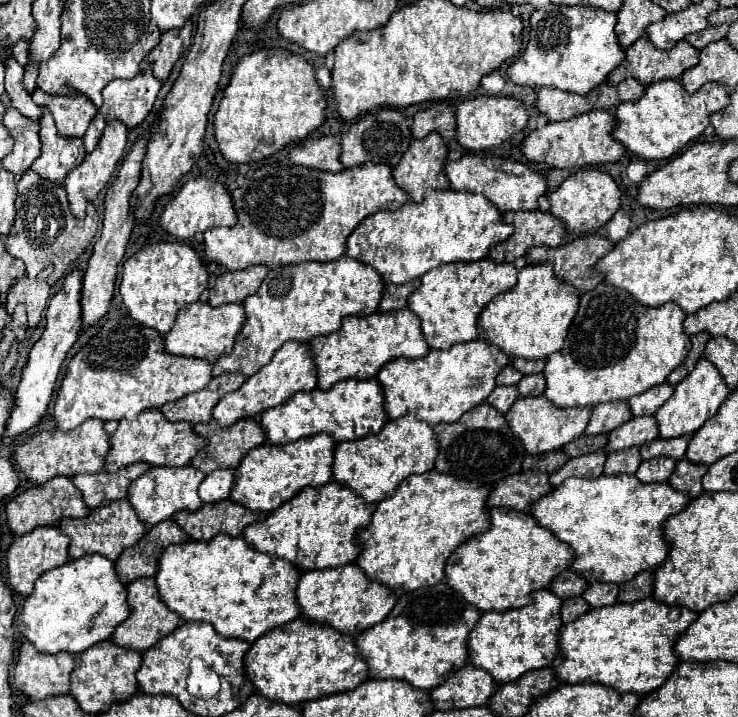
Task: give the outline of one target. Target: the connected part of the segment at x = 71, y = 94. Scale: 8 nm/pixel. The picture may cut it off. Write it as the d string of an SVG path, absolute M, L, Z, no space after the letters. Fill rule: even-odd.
M72 86L64 94L56 94L56 96L36 90L34 100L50 110L56 128L60 130L60 134L66 136L84 136L88 122L96 114L96 106L90 102L90 98L72 90Z

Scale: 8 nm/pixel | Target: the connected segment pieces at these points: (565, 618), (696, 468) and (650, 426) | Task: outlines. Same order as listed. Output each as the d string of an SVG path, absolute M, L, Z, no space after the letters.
M574 596L574 598L566 598L562 602L562 608L560 608L560 616L562 616L562 622L572 622L576 618L580 618L584 612L588 612L590 606L584 602L582 596Z
M686 458L678 460L676 462L676 470L672 472L672 476L668 478L668 484L676 490L676 492L682 492L690 498L696 498L702 494L702 476L706 474L708 466L704 464L694 464L694 462L688 462Z
M638 416L630 418L626 424L614 428L608 434L608 444L604 446L604 452L616 452L616 450L626 450L632 446L644 446L652 442L658 436L658 426L654 416Z

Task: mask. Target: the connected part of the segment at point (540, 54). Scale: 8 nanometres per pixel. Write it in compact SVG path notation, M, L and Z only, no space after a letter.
M556 4L536 8L530 16L530 40L524 52L508 66L508 76L522 86L548 86L586 94L624 60L614 26L616 14L600 8Z

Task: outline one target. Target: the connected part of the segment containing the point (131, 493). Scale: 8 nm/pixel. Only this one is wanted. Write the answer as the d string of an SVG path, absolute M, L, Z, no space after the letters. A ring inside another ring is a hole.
M192 466L184 468L150 468L146 474L136 478L128 488L128 500L134 506L138 518L148 526L154 526L162 520L172 518L178 510L198 510L202 506L198 498L198 484L204 480L204 474Z

